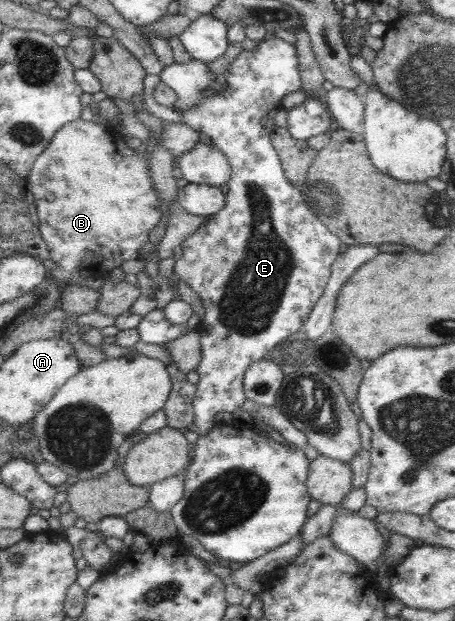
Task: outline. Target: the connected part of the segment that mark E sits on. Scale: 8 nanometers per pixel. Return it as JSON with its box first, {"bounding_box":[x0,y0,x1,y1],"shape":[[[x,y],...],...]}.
{"bounding_box":[174,38,341,436],"shape":[[[264,38],[258,43],[255,49],[245,49],[238,54],[238,56],[230,64],[230,67],[223,76],[220,78],[222,82],[226,82],[227,87],[221,91],[217,91],[212,97],[203,97],[199,103],[195,103],[193,107],[181,111],[183,119],[182,122],[191,126],[199,133],[203,133],[214,143],[214,146],[229,160],[232,167],[232,177],[227,184],[230,193],[227,193],[227,202],[224,209],[220,213],[212,215],[209,220],[205,220],[205,224],[201,228],[197,228],[197,232],[193,236],[189,236],[187,240],[183,241],[181,248],[183,251],[182,256],[175,262],[174,271],[178,274],[183,281],[189,286],[192,286],[194,291],[200,294],[204,301],[205,316],[203,326],[204,332],[201,332],[201,346],[203,351],[203,360],[199,364],[197,373],[199,380],[197,382],[197,396],[195,396],[195,429],[197,434],[205,436],[215,426],[215,414],[219,412],[235,412],[245,404],[246,398],[244,380],[249,367],[261,358],[265,358],[273,348],[281,344],[289,335],[302,330],[303,324],[308,320],[308,314],[311,312],[313,305],[321,297],[321,292],[325,290],[329,278],[329,268],[339,252],[341,242],[337,240],[337,236],[332,233],[321,222],[321,219],[316,217],[315,212],[309,210],[309,206],[304,202],[303,196],[300,194],[299,187],[292,186],[289,183],[287,175],[285,174],[284,164],[281,161],[280,155],[277,153],[277,148],[274,146],[272,134],[275,132],[275,116],[282,108],[281,102],[289,92],[299,90],[303,84],[299,84],[300,72],[297,72],[297,61],[295,58],[295,50],[293,46],[282,40],[281,38]]]}

